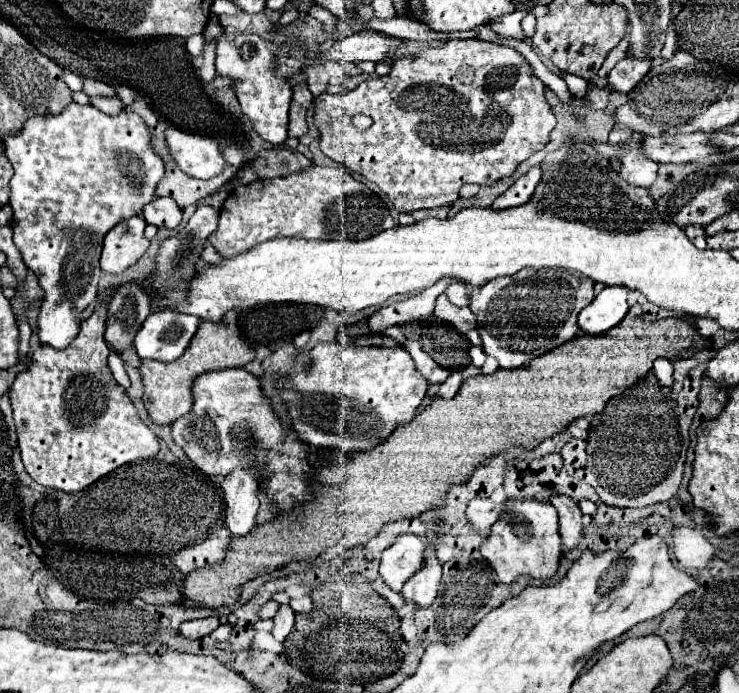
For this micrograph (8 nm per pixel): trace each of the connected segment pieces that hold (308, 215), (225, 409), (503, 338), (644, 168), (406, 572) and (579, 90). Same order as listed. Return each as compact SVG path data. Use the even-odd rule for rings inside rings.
M311 165L309 169L303 169L299 173L287 175L287 177L277 177L277 179L259 179L253 185L237 187L227 201L221 207L221 219L217 231L209 237L209 243L215 247L217 253L223 257L237 257L255 245L275 239L275 237L299 237L299 239L365 239L373 237L375 233L381 233L385 229L391 229L395 225L387 205L375 195L369 187L353 179L347 171L335 169L335 167L317 167Z
M245 369L211 371L193 379L191 385L193 407L185 417L179 417L171 425L175 443L185 455L209 477L225 477L231 469L251 465L259 453L263 453L263 471L269 473L269 497L279 505L277 511L289 511L299 501L311 499L311 487L305 475L311 473L307 463L305 445L297 433L281 427L273 415L269 401L259 389L259 379Z
M525 267L521 273L497 277L481 287L459 279L455 281L465 285L469 293L469 309L477 315L483 351L495 357L501 369L517 369L573 339L579 333L579 311L595 297L593 281L589 277L561 267Z
M633 133L629 143L625 143L625 145L613 147L607 143L597 143L595 149L599 153L603 153L605 157L611 157L611 153L619 153L619 157L623 157L621 177L633 187L649 189L657 179L657 163L651 163L651 159L647 159L639 153L641 141L643 141L643 137L639 133Z
M403 533L395 539L391 547L383 551L379 575L393 591L399 593L403 583L411 577L411 573L421 569L421 557L423 541L413 533Z
M557 73L561 79L565 79L565 83L567 83L567 87L569 87L569 91L571 93L575 93L575 95L585 95L585 91L587 91L587 81L585 79L579 79L579 77L575 77L575 75L569 75L569 73Z

